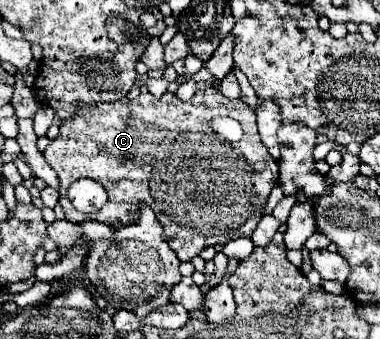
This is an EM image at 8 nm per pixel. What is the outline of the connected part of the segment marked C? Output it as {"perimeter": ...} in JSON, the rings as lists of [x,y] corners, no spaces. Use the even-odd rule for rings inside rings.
{"perimeter":[[[142,86],[140,90],[140,96],[134,100],[124,98],[112,104],[84,108],[76,118],[64,120],[60,126],[60,136],[50,140],[48,148],[44,150],[46,162],[56,170],[60,178],[58,192],[60,204],[66,212],[66,220],[82,224],[90,218],[114,228],[128,226],[136,222],[136,200],[144,200],[156,212],[156,218],[164,228],[164,238],[182,262],[192,260],[208,246],[226,244],[242,236],[252,236],[258,220],[264,216],[266,198],[278,180],[278,162],[272,160],[270,152],[266,152],[264,144],[260,142],[254,110],[242,100],[228,100],[216,86],[196,92],[188,102],[178,100],[178,96],[172,92],[164,92],[160,98],[156,98],[146,86]],[[222,114],[236,118],[242,124],[244,136],[240,142],[228,144],[218,140],[210,132],[208,122],[214,116]],[[89,174],[106,188],[110,196],[102,210],[94,216],[76,212],[66,198],[68,186],[79,177],[91,178]]]}

